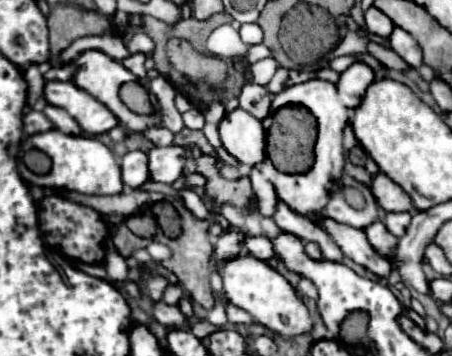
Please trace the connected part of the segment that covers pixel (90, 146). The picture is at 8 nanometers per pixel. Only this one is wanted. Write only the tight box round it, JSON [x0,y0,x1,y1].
[18,128,124,194]

